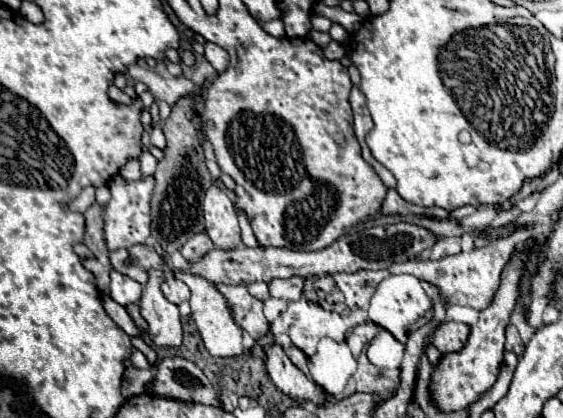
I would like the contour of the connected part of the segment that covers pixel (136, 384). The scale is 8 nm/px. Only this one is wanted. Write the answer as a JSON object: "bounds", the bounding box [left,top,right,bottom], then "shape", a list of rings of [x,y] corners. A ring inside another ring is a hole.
{"bounds":[121,367,153,399],"shape":[[[137,367],[125,369],[125,377],[123,377],[123,385],[121,385],[121,395],[125,399],[129,399],[131,395],[141,395],[145,391],[145,385],[151,379],[153,379],[151,369],[137,369]]]}

